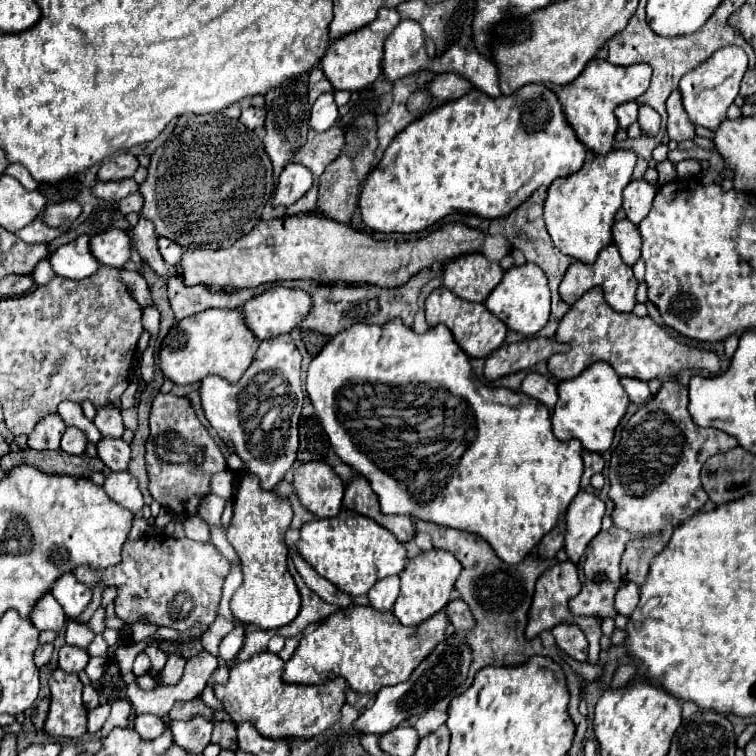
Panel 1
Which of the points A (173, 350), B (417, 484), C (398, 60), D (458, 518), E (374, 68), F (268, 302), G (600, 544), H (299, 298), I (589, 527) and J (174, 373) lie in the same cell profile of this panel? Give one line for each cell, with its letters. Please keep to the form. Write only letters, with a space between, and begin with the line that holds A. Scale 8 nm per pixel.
A J
B D
C
E
F H
G
I

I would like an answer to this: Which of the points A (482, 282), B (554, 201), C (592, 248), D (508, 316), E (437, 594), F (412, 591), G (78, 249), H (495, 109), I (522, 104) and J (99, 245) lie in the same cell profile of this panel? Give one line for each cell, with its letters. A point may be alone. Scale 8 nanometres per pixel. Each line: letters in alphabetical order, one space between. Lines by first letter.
A
B C
D
E F
G
H I
J

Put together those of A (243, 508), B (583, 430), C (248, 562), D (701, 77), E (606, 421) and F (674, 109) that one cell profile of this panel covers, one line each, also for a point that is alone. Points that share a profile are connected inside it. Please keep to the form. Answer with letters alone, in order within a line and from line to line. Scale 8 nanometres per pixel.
A C
B E
D
F

